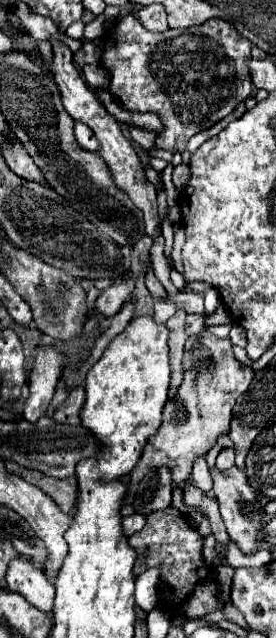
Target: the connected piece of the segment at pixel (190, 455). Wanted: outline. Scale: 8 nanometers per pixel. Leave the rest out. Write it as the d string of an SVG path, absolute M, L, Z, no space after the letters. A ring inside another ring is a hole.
M213 333L193 335L185 343L183 353L183 383L177 387L177 395L167 399L163 407L163 421L157 435L149 437L145 443L145 453L137 467L131 471L131 483L137 485L149 467L169 467L173 471L173 481L181 483L191 475L197 457L207 455L221 435L229 433L231 411L241 393L247 391L255 371L243 365L233 355L231 339L219 339Z

